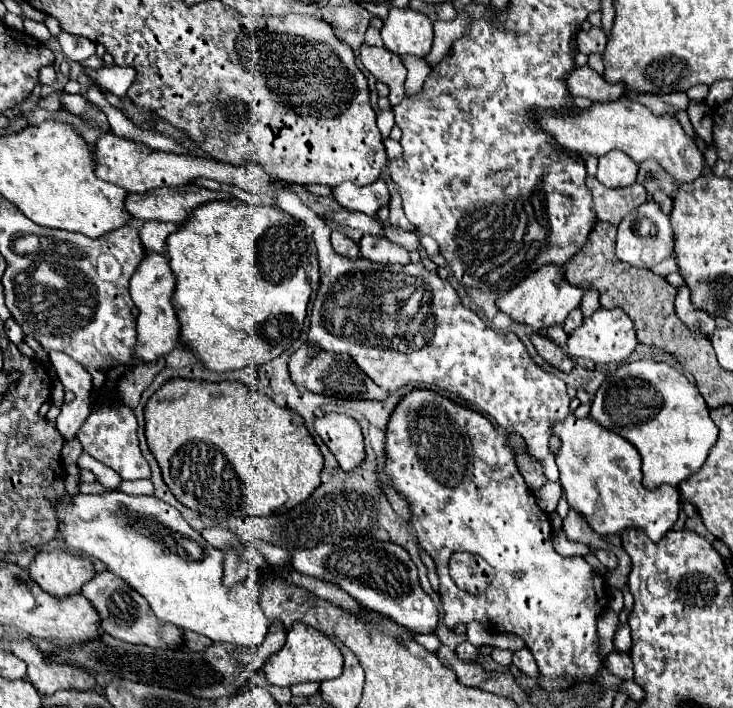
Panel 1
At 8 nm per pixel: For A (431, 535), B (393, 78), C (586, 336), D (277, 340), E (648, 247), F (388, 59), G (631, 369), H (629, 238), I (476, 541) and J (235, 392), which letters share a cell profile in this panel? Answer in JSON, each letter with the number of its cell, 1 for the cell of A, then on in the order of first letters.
{"A":1,"B":2,"C":3,"D":4,"E":5,"F":2,"G":6,"H":5,"I":1,"J":7}

